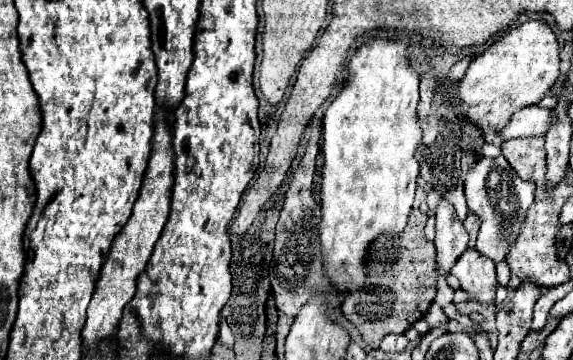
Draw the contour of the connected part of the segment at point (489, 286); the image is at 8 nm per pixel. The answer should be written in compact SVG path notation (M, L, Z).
M476 249L464 251L452 267L452 275L458 277L460 287L480 305L492 305L496 301L496 265L490 259L478 255Z

